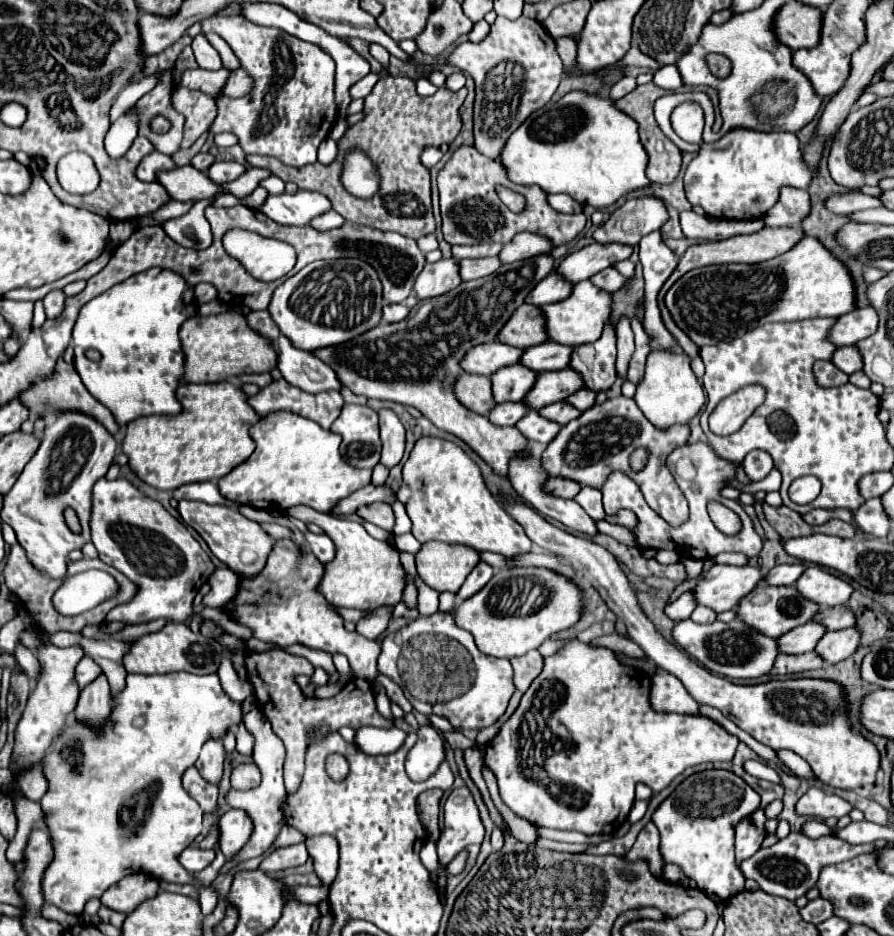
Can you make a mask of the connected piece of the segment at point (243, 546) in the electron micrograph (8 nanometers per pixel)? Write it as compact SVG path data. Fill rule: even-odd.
M178 502L176 510L182 516L184 524L194 528L204 538L204 542L208 544L212 554L218 560L222 560L236 574L252 576L264 568L274 540L270 540L270 536L254 520L248 520L236 508L218 506L218 504L212 506L212 504L204 504L204 502Z

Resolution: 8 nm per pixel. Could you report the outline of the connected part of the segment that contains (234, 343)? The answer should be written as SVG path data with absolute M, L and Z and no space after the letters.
M230 310L216 316L194 316L180 326L184 352L182 382L224 382L240 374L270 372L276 366L276 348L248 328L246 318Z

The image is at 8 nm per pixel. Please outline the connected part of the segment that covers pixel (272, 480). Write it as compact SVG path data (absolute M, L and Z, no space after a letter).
M272 412L262 416L250 428L250 436L256 442L254 454L218 480L218 488L228 500L278 512L304 504L330 514L342 498L370 482L372 470L358 470L342 460L338 452L340 436L294 412Z

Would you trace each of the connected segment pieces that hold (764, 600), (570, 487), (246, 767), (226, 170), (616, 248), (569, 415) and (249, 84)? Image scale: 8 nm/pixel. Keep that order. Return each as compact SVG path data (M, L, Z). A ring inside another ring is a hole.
M760 586L756 592L750 592L740 600L736 606L738 620L748 624L750 628L756 628L756 632L764 632L764 636L778 638L786 634L788 630L806 624L814 614L818 612L818 604L804 600L792 586Z
M548 478L542 488L544 492L552 492L552 496L560 496L560 498L574 498L580 492L578 482L572 482L572 480L562 482L562 478Z
M244 762L238 764L232 774L230 774L230 782L232 786L258 786L262 780L260 768L254 762Z
M214 162L208 168L208 178L216 180L216 184L226 184L228 180L236 180L244 172L244 166L238 162Z
M590 244L572 254L568 254L556 272L568 282L576 284L580 280L588 280L596 272L614 266L620 260L626 260L632 254L632 246L626 244Z
M556 402L556 404L550 404L550 406L542 408L540 416L544 416L546 420L556 420L556 424L564 426L570 420L574 420L576 416L580 416L580 410L576 410L574 406L566 404L566 402Z
M243 68L231 71L226 86L223 90L230 97L245 96L253 89L254 81Z

